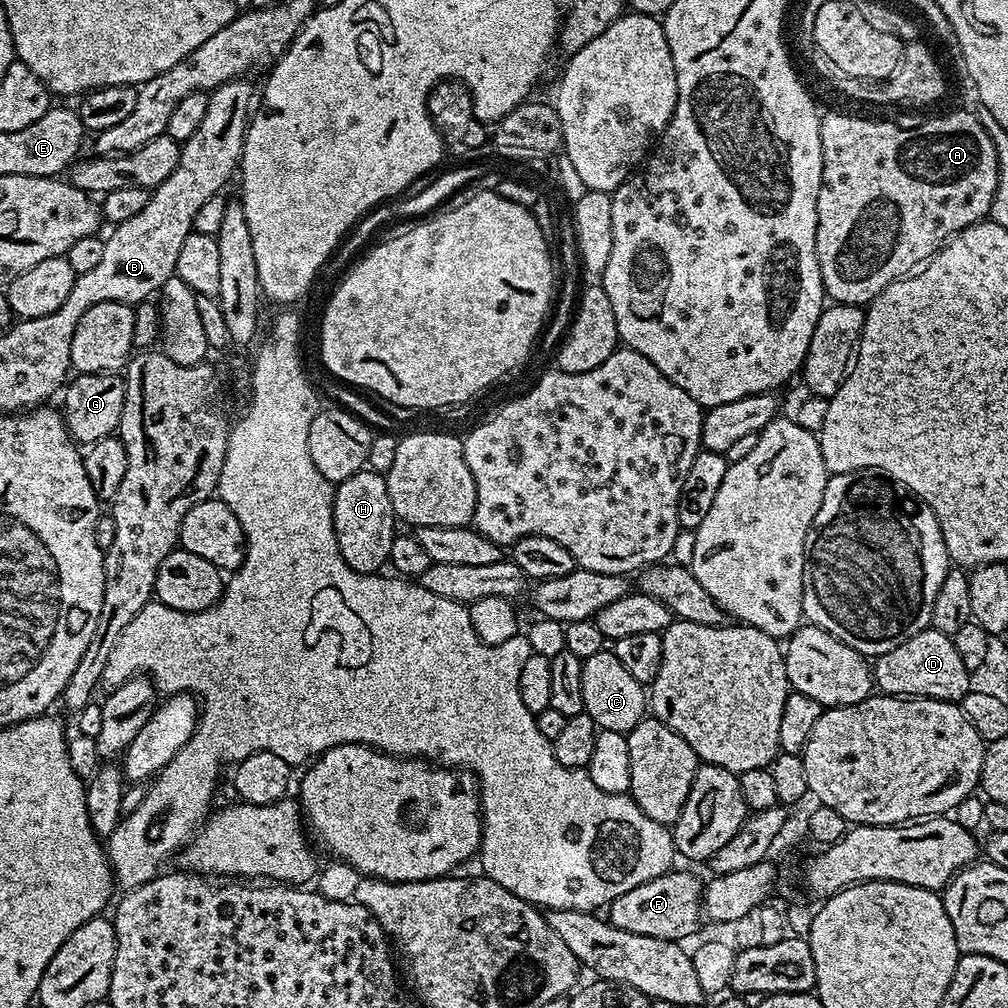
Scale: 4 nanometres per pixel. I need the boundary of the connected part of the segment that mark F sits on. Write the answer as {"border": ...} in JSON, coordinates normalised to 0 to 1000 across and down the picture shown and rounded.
{"border":[[[665,863],[645,875],[637,875],[637,879],[629,879],[629,883],[621,883],[621,887],[609,891],[601,901],[603,916],[613,919],[613,923],[625,923],[625,927],[670,934],[692,923],[698,892],[696,873],[683,865],[671,864]]]}

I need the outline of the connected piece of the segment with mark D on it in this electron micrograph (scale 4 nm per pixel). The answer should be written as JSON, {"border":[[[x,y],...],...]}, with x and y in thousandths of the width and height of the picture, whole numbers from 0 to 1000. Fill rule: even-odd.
{"border":[[[924,621],[867,655],[868,682],[882,690],[952,696],[965,682],[963,674],[960,662],[954,657],[950,645],[946,645],[944,632]]]}

